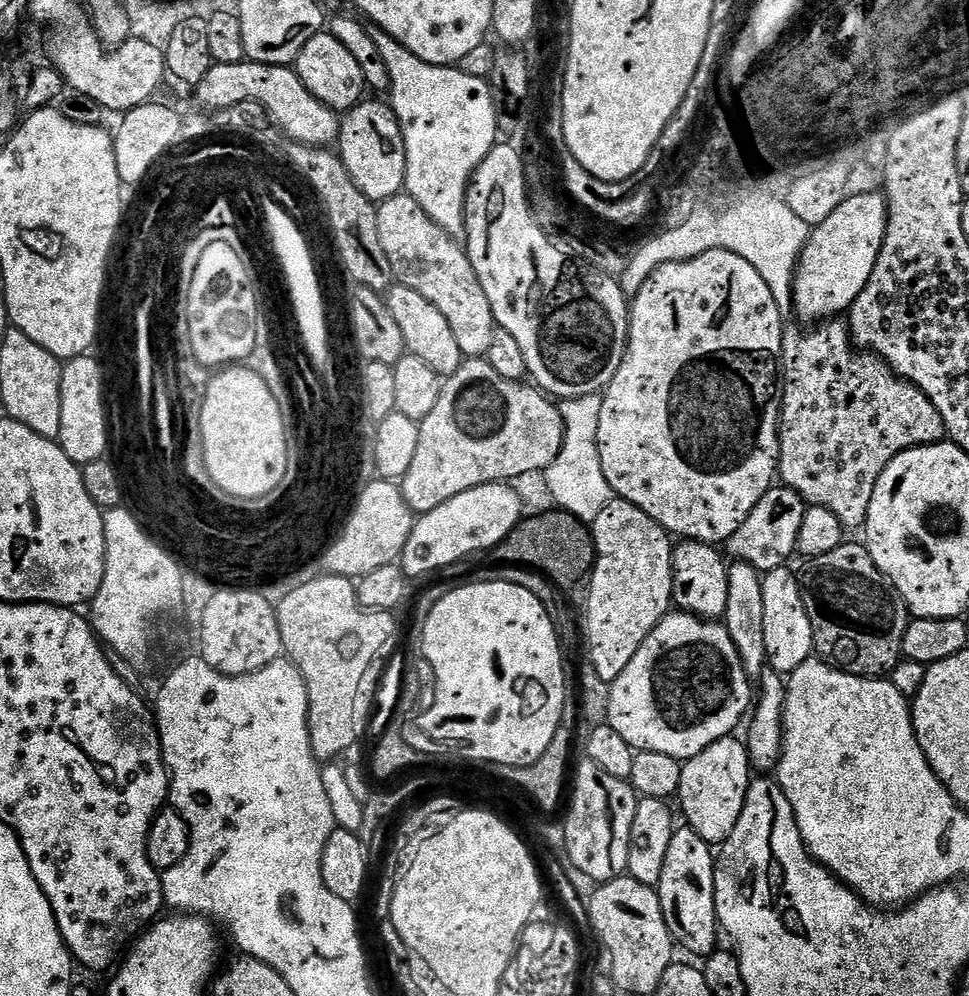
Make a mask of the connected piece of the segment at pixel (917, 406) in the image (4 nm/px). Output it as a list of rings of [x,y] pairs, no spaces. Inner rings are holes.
[[[843,319],[826,320],[813,328],[813,332],[799,332],[792,326],[784,330],[778,476],[783,487],[794,489],[805,505],[830,510],[845,530],[860,530],[868,517],[874,486],[888,463],[900,452],[945,439],[942,414],[922,390],[896,375],[879,356],[858,350]],[[828,364],[836,364],[832,372],[828,372]]]

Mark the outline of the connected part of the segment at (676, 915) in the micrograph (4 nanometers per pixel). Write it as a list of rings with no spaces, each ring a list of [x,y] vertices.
[[[687,826],[677,827],[666,849],[662,878],[658,885],[662,914],[673,941],[692,956],[707,958],[717,951],[716,932],[716,861],[713,845],[708,844]]]

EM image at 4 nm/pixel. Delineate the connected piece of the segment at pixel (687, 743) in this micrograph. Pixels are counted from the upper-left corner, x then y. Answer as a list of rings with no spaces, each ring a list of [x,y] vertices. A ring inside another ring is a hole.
[[[669,611],[662,622],[642,642],[638,654],[630,658],[630,666],[610,684],[610,714],[608,723],[641,752],[670,754],[678,761],[689,760],[706,746],[733,735],[749,715],[754,703],[754,684],[742,666],[742,658],[724,629],[723,623],[702,620],[689,612]]]

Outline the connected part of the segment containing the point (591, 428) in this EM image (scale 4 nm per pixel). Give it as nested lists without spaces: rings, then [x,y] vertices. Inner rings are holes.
[[[596,393],[579,396],[574,400],[563,399],[559,403],[564,422],[564,442],[556,459],[544,472],[548,490],[557,502],[555,505],[587,524],[596,520],[614,496],[612,487],[602,472],[601,459],[598,457],[598,423],[603,401],[603,395]]]

